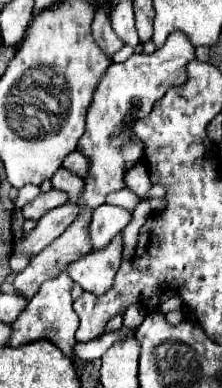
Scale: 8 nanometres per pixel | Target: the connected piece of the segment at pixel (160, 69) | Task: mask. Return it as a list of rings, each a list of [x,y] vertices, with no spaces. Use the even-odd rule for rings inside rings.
[[[176,31],[168,37],[164,47],[146,55],[132,55],[124,63],[112,63],[96,85],[96,93],[92,105],[86,115],[86,131],[78,141],[78,151],[88,157],[88,173],[84,177],[84,189],[78,201],[66,201],[64,205],[50,209],[36,225],[34,231],[26,233],[18,251],[38,255],[46,245],[50,245],[64,229],[78,217],[84,209],[96,209],[106,201],[108,193],[124,189],[124,175],[136,163],[144,161],[144,145],[140,145],[138,137],[132,137],[132,125],[136,119],[146,117],[152,111],[152,105],[164,97],[170,87],[182,85],[186,81],[186,65],[196,59],[196,47],[184,37],[184,33]]]

